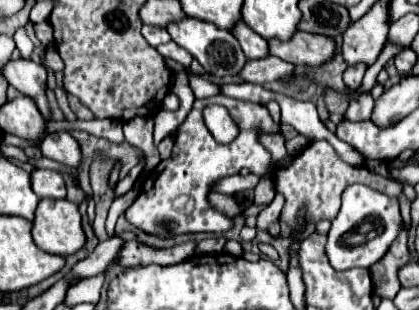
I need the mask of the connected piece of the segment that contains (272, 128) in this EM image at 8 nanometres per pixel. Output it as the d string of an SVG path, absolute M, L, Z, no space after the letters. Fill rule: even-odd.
M211 96L203 100L195 100L191 112L183 120L183 124L177 128L175 148L169 160L163 160L145 180L145 206L143 200L137 196L137 204L133 202L131 208L127 208L125 216L131 224L139 226L145 232L157 234L157 236L175 236L175 234L187 234L187 232L225 232L233 226L233 222L213 210L207 202L209 186L225 176L237 174L241 168L251 170L257 176L265 176L267 166L271 164L269 152L259 142L259 130L261 132L279 132L279 126L271 120L265 106L243 102L227 96ZM209 104L221 104L229 110L233 122L241 128L241 134L231 144L219 144L209 128L203 122L203 108Z

